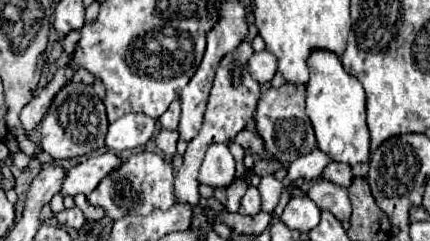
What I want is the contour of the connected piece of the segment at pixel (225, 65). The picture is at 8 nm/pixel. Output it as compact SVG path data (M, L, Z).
M245 38L239 44L239 48L229 52L227 56L223 56L223 60L219 62L219 68L217 68L217 74L215 74L215 84L211 88L211 96L209 96L209 102L207 102L207 112L205 112L203 126L201 126L199 134L187 144L187 152L183 156L183 166L175 174L175 198L177 198L177 202L193 204L195 212L197 212L197 206L199 206L197 172L199 172L199 166L203 162L203 156L205 156L207 148L211 144L215 144L215 142L231 142L245 128L245 124L255 116L255 108L257 108L261 88L251 78L251 74L247 70L251 54L253 54L251 42Z

